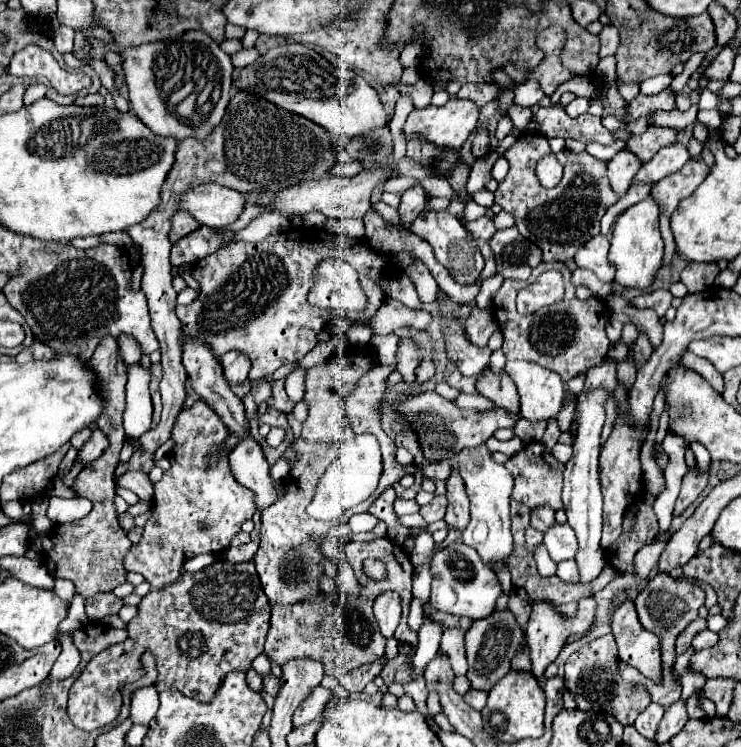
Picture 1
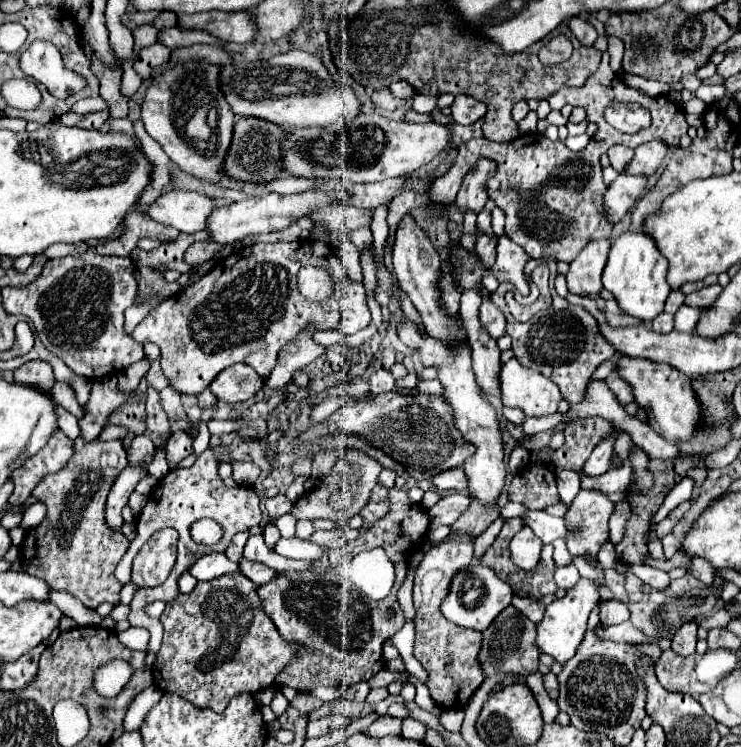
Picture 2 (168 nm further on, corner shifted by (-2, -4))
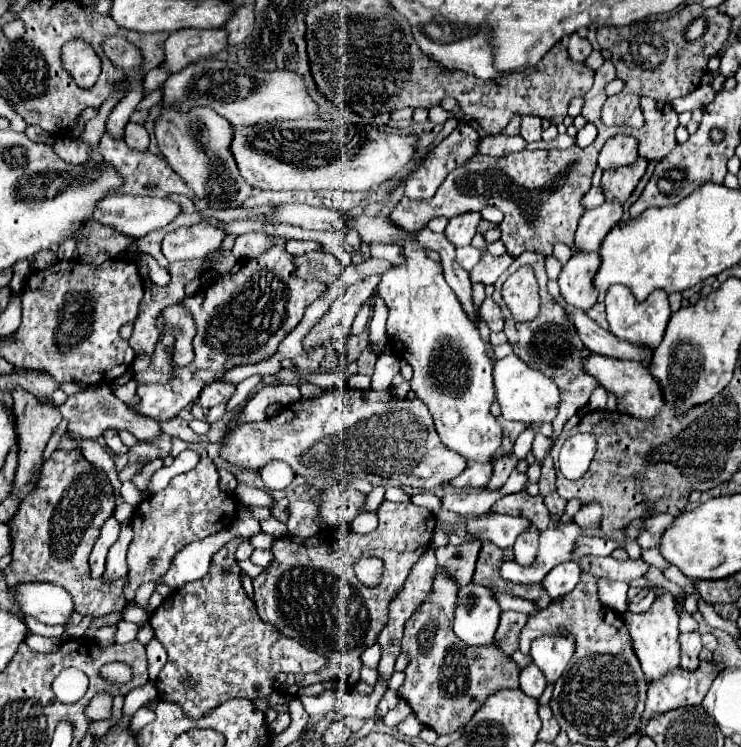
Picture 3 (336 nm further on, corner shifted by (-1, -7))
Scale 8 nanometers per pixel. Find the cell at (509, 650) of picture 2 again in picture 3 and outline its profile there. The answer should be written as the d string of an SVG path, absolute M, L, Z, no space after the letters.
M502 612L500 614L500 626L496 630L496 646L506 654L512 656L512 652L518 650L518 636L522 628L526 626L528 616L520 612Z

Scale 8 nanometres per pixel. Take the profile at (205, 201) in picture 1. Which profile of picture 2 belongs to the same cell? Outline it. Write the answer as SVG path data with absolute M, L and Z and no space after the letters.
M165 191L145 211L157 223L179 229L181 233L195 233L205 229L207 217L213 211L213 199L193 191Z

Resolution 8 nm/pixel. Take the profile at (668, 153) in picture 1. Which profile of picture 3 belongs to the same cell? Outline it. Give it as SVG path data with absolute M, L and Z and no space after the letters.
M606 200L604 204L586 210L580 218L578 230L576 230L576 250L580 252L592 252L598 250L604 242L604 236L610 228L614 228L624 214L622 202Z

